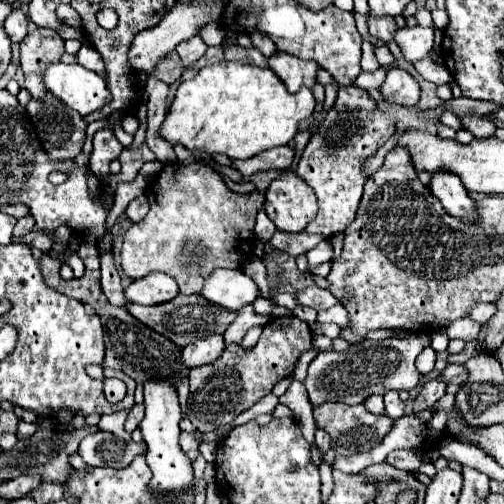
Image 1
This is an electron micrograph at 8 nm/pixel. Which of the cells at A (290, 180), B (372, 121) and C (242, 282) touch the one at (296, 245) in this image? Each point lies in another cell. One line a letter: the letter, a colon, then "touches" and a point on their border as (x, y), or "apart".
A: touches (291, 232)
B: touches (315, 233)
C: apart

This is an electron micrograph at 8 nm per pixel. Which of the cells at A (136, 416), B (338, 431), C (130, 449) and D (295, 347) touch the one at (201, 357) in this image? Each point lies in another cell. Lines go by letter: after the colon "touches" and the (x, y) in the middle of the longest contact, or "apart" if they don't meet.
A: apart
B: apart
C: apart
D: touches (213, 361)

